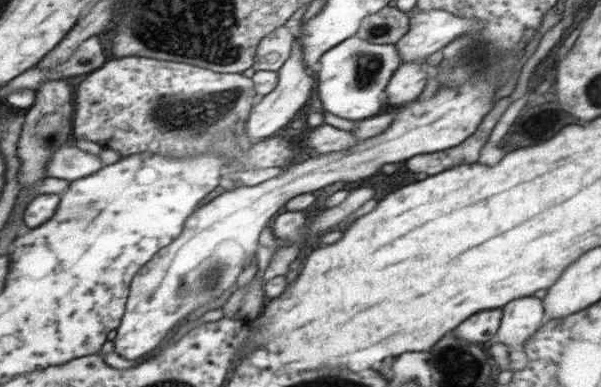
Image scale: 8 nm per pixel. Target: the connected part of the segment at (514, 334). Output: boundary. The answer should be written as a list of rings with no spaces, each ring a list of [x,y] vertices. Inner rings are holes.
[[[535,295],[524,296],[502,308],[500,327],[496,332],[501,344],[524,348],[526,342],[543,325],[543,301]]]

